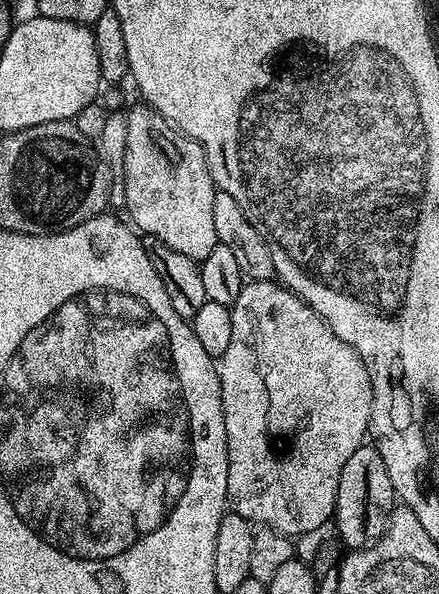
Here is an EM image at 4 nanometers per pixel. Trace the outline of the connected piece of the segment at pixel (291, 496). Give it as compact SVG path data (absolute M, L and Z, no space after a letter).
M276 280L267 282L245 281L238 292L238 300L230 307L232 311L232 327L230 328L230 345L218 360L220 371L220 391L222 392L222 412L226 420L226 444L228 445L228 500L231 509L247 522L268 526L279 534L297 536L308 534L319 526L329 525L336 513L336 497L338 496L338 480L342 476L342 467L346 460L354 456L357 448L365 445L366 424L372 421L372 381L364 373L362 360L324 323L324 319L312 311L297 294Z

